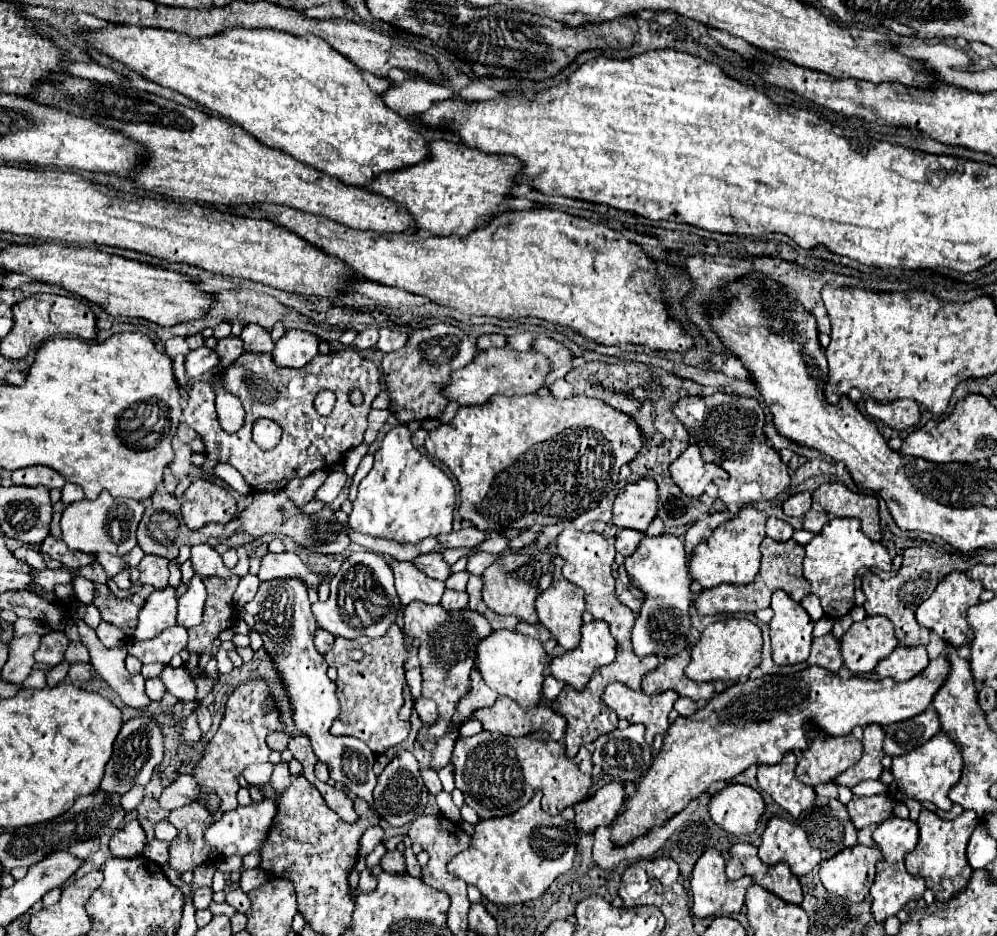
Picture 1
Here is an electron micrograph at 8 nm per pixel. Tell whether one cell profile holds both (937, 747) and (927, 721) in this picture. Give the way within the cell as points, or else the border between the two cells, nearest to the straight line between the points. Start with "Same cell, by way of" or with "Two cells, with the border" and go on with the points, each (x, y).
Two cells, with the border (893, 757), (906, 755), (908, 752), (919, 748), (928, 740), (931, 740), (932, 736), (941, 731)

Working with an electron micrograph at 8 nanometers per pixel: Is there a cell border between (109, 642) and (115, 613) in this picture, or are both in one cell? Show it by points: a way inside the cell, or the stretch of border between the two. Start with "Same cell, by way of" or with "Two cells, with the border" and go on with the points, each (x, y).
Two cells, with the border (103, 621), (109, 622), (110, 624), (113, 624), (114, 626), (121, 628), (126, 633), (126, 636), (128, 638)

